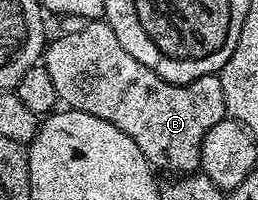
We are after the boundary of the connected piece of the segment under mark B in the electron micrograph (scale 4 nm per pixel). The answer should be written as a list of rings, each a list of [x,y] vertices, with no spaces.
[[[102,18],[89,21],[84,30],[62,32],[55,40],[53,37],[44,49],[44,63],[56,85],[59,101],[67,109],[104,118],[104,122],[112,122],[116,130],[124,130],[124,134],[140,146],[140,154],[144,154],[146,161],[158,170],[163,168],[166,172],[178,172],[174,174],[197,173],[202,167],[204,134],[208,134],[208,130],[226,116],[224,86],[220,86],[217,74],[201,76],[190,84],[169,84],[148,70],[144,62],[136,62],[136,58],[120,46],[120,38],[116,38],[112,26]]]

